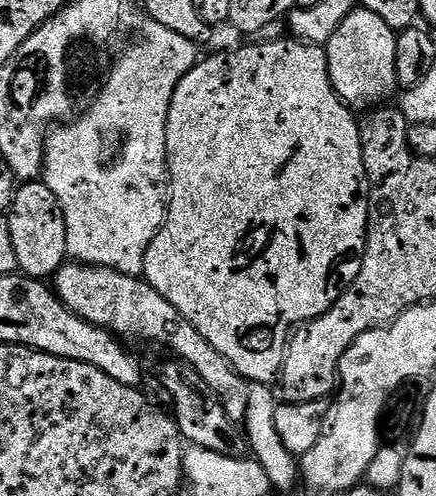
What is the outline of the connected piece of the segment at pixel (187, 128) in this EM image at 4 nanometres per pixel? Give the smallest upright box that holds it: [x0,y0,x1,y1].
[142,39,371,383]

